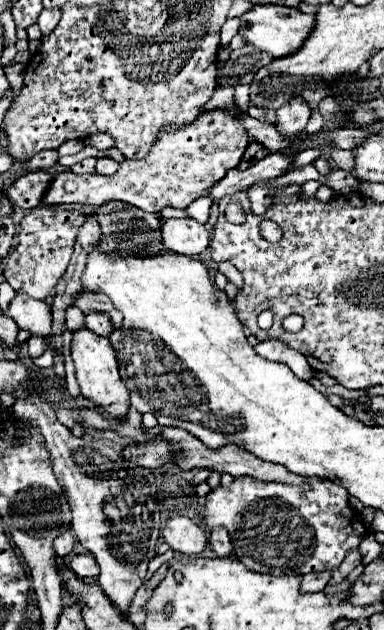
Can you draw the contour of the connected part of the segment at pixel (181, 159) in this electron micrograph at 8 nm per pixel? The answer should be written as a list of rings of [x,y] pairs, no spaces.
[[[241,108],[235,110],[209,110],[195,118],[193,124],[185,126],[167,126],[159,132],[151,152],[143,160],[123,160],[119,164],[119,170],[113,176],[101,176],[101,174],[73,174],[73,172],[61,172],[55,176],[53,184],[49,186],[49,192],[45,192],[43,204],[87,204],[87,206],[103,206],[111,200],[127,202],[131,206],[137,206],[145,212],[161,212],[167,206],[185,210],[193,200],[207,196],[209,190],[227,174],[227,170],[237,168],[245,148],[249,146],[249,136],[243,124],[237,122],[237,116],[243,116],[245,112]]]

